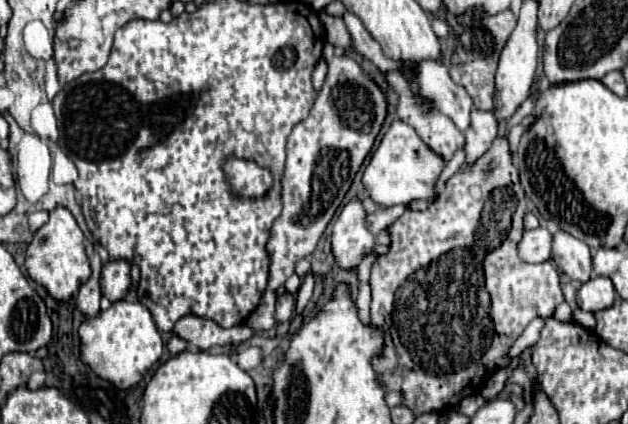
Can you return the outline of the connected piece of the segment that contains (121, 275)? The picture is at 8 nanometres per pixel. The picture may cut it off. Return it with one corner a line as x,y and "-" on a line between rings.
120,259
120,261
108,261
102,269
102,279
100,279
100,287
102,287
102,295
108,297
112,303
120,301
128,295
130,291
130,263

